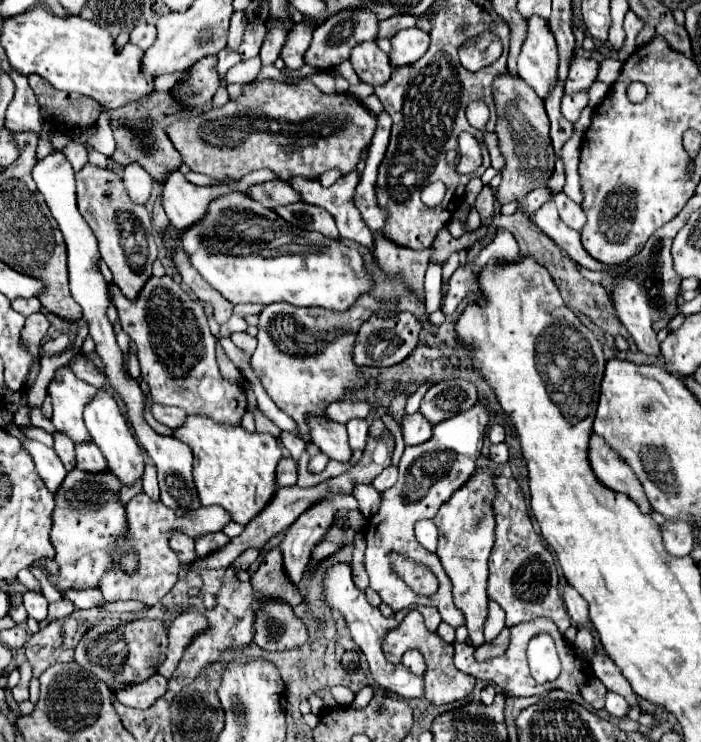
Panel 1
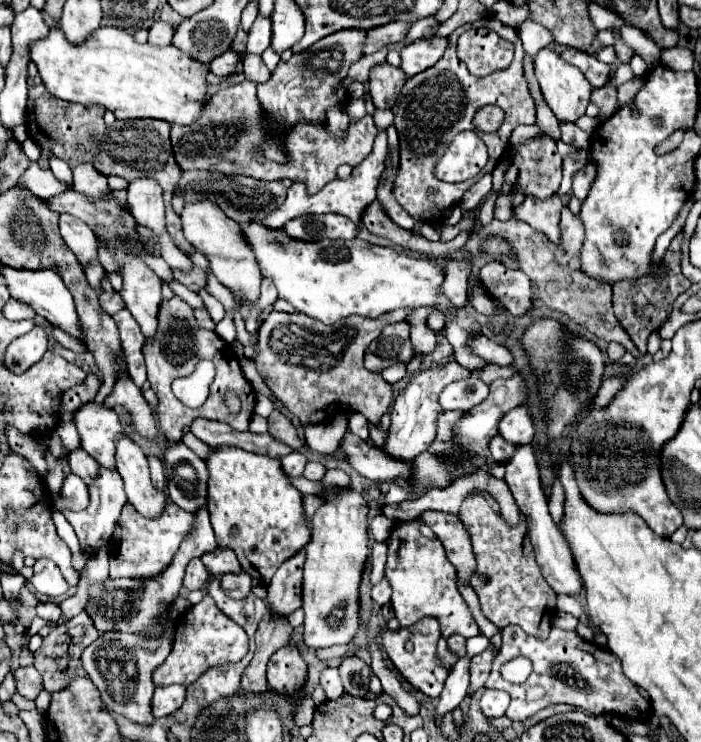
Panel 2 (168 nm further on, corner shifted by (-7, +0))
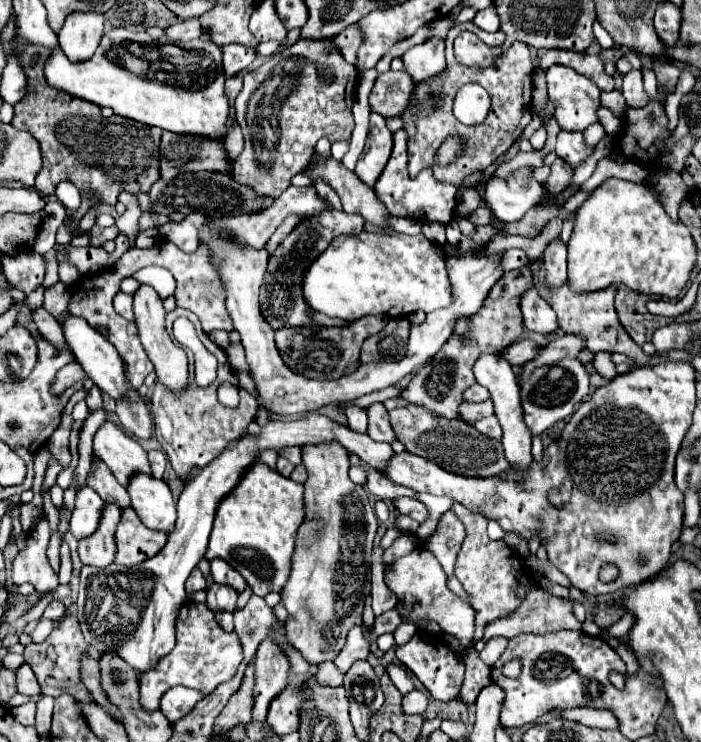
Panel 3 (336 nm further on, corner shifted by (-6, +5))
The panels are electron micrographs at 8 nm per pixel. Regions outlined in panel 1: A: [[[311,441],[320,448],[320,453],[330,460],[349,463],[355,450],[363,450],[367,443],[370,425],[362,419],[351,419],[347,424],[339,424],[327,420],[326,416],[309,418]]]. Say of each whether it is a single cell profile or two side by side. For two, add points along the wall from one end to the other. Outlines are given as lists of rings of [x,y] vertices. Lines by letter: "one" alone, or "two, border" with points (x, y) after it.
A: two, border (344, 424), (348, 443), (354, 450)

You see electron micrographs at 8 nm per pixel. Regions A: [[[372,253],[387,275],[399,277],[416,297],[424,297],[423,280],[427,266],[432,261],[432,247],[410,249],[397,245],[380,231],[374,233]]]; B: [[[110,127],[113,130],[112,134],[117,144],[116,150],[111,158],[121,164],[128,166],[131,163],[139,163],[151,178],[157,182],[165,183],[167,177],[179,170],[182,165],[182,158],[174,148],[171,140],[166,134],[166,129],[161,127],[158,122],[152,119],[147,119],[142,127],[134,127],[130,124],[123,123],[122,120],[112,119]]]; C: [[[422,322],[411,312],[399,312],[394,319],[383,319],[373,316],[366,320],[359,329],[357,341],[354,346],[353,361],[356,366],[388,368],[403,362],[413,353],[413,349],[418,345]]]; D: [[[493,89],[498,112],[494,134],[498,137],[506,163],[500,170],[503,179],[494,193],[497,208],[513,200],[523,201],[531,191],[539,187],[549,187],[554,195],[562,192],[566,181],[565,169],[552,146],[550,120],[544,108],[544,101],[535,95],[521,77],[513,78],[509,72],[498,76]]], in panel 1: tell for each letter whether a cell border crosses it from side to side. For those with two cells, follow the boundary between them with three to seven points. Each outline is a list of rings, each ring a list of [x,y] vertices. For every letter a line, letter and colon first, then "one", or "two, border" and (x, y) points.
A: one
B: one
C: one
D: two, border (557, 158), (553, 171), (547, 180), (547, 186)

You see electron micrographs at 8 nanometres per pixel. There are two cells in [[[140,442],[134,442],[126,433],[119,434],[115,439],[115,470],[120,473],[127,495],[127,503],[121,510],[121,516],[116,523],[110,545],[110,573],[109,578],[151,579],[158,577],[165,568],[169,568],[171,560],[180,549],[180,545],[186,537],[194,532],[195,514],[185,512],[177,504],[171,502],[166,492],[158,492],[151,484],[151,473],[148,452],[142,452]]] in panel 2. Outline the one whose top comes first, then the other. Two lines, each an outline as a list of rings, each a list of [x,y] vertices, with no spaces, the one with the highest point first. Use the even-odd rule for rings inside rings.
[[[119,434],[115,439],[115,470],[122,477],[127,503],[147,519],[155,519],[161,515],[169,497],[151,484],[148,452],[142,452],[140,445],[128,434]]]
[[[169,499],[162,509],[161,515],[155,519],[139,514],[132,504],[126,503],[116,523],[110,545],[109,578],[151,579],[158,577],[165,568],[169,568],[171,560],[180,549],[186,537],[194,532],[195,514],[185,512]]]

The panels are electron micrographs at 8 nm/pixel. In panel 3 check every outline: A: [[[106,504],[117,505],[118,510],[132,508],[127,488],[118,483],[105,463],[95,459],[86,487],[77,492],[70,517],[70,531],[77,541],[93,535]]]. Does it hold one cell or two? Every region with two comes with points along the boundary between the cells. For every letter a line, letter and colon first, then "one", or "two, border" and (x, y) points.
A: two, border (86, 486), (88, 485), (106, 503)

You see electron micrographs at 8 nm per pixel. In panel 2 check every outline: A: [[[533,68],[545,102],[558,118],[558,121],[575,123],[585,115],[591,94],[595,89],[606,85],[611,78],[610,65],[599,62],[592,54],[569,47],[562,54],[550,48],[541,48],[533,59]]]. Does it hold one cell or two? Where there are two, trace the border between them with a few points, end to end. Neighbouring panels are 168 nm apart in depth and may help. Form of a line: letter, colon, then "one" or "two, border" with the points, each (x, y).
A: two, border (561, 55), (567, 63), (576, 66), (580, 70), (581, 74), (594, 89)

